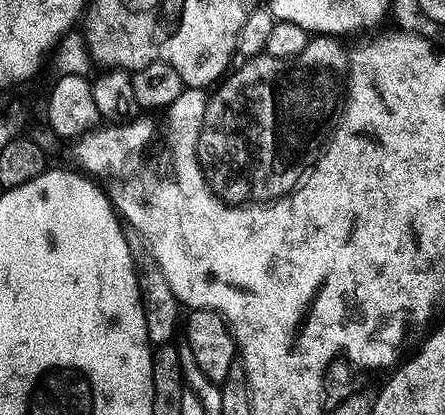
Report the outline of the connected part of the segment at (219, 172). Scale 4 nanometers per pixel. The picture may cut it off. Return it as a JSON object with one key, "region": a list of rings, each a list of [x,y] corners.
{"region":[[[317,35],[310,38],[303,53],[290,59],[258,53],[237,72],[234,70],[220,80],[219,86],[209,95],[197,142],[201,172],[219,198],[235,204],[268,203],[270,199],[278,199],[292,191],[305,178],[325,150],[329,136],[343,114],[349,78],[349,51],[341,43],[344,42],[332,35]]]}

